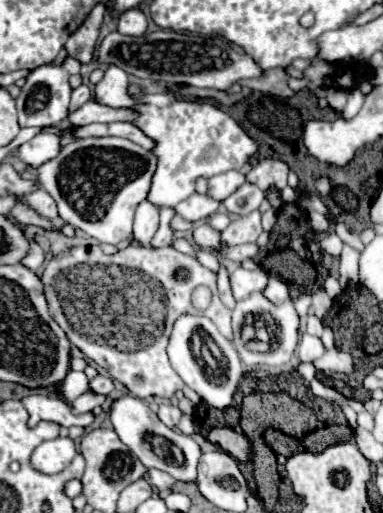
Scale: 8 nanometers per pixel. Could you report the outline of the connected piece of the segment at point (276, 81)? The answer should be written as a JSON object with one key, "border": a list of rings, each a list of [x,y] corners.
{"border":[[[276,68],[276,70],[268,70],[262,78],[254,78],[254,80],[244,80],[240,82],[242,86],[248,86],[252,90],[264,92],[264,94],[274,94],[280,98],[288,98],[294,96],[294,90],[288,86],[288,72],[286,68]]]}

